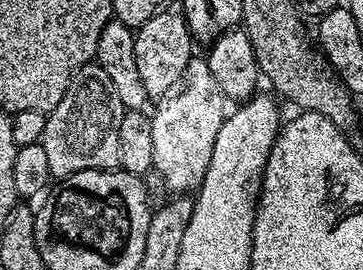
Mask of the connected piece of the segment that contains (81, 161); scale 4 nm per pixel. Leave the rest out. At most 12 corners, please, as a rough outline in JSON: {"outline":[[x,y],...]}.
{"outline":[[84,63],[48,112],[41,144],[60,181],[119,164],[123,108]]}

